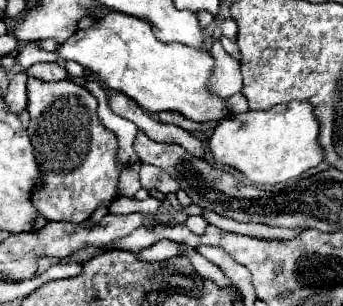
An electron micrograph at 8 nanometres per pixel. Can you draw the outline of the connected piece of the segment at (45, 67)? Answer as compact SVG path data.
M39 62L39 64L33 64L25 70L25 74L29 78L39 78L39 80L49 80L49 82L55 82L55 80L63 80L67 78L67 70L63 66L59 66L57 62Z

